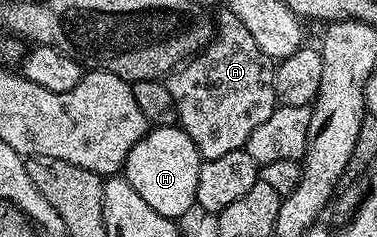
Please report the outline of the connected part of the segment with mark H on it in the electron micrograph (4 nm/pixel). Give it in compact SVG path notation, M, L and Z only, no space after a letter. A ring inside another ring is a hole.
M178 125L156 126L148 129L146 136L137 140L127 153L127 163L122 173L127 182L133 184L137 196L161 216L179 220L195 206L197 192L197 172L200 164L199 150L190 136Z

